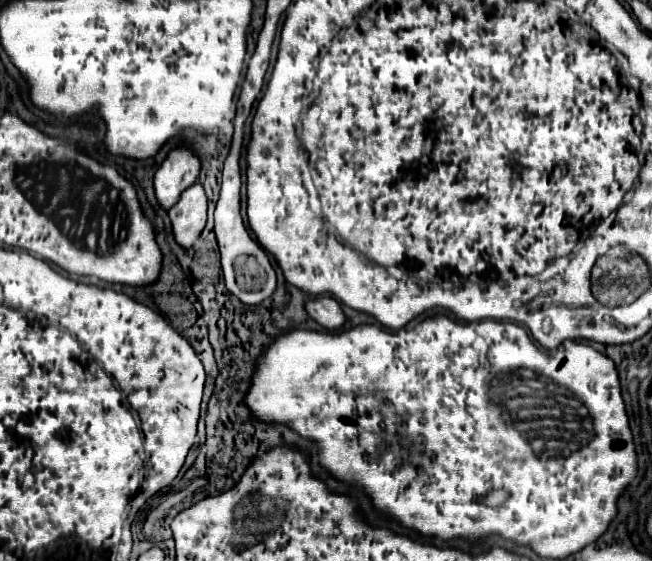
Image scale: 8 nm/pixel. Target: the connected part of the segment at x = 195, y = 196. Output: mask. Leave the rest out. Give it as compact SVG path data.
M200 183L182 193L182 199L168 213L174 239L180 247L190 249L206 227L206 195Z

